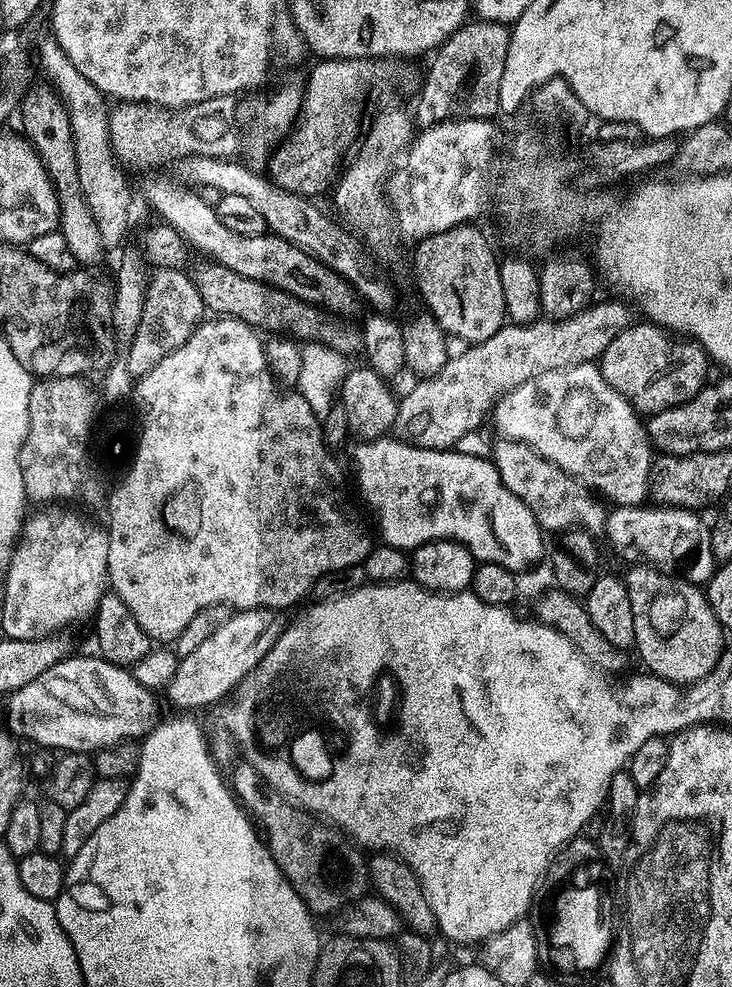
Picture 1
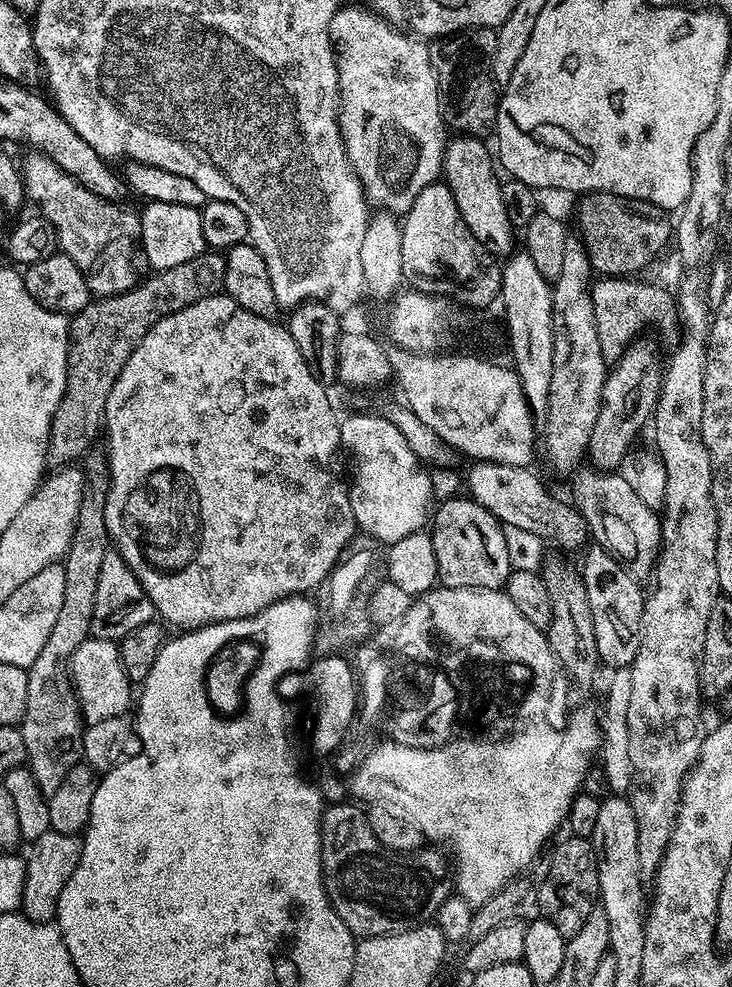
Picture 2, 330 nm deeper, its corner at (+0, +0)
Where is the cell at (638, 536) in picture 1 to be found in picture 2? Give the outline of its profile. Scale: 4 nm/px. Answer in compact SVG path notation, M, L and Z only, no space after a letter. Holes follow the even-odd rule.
M476 462L471 466L473 468L469 470L468 476L466 472L466 488L472 491L469 492L471 499L482 505L502 524L532 531L541 538L552 539L554 543L561 544L564 548L583 549L589 543L588 523L584 521L575 504L567 499L564 501L551 496L544 489L543 482L530 469L520 464L495 462Z

